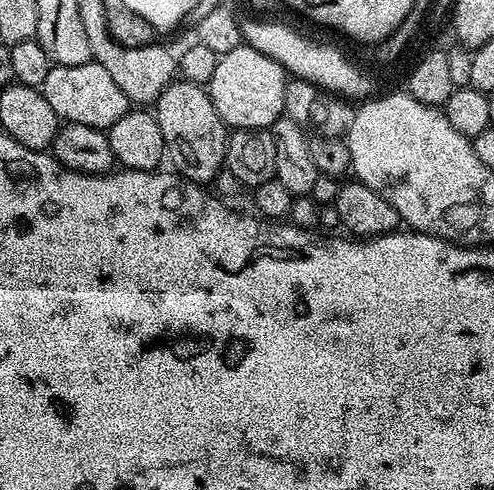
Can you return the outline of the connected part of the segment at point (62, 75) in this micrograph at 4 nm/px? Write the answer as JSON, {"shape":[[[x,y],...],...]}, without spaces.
{"shape":[[[93,60],[75,66],[51,65],[48,77],[40,89],[48,104],[52,104],[52,112],[56,112],[63,123],[88,124],[97,130],[109,131],[110,126],[132,108],[128,96],[120,92],[112,76],[99,62]]]}

